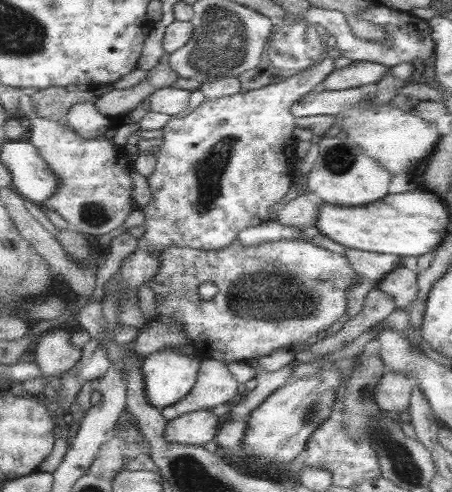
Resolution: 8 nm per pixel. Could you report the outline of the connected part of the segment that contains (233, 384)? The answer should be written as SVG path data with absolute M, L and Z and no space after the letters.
M207 357L200 360L195 384L186 397L160 410L168 422L180 415L208 410L229 401L237 394L238 383L222 361Z

